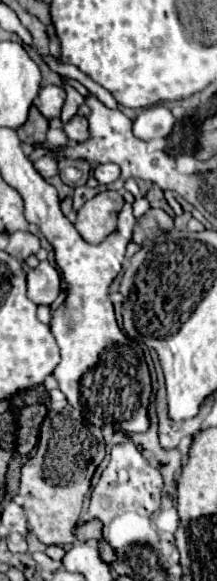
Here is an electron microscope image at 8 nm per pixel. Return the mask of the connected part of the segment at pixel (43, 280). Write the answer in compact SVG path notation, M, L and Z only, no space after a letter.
M40 261L38 267L28 271L28 297L40 303L52 303L60 293L60 273L48 261Z

